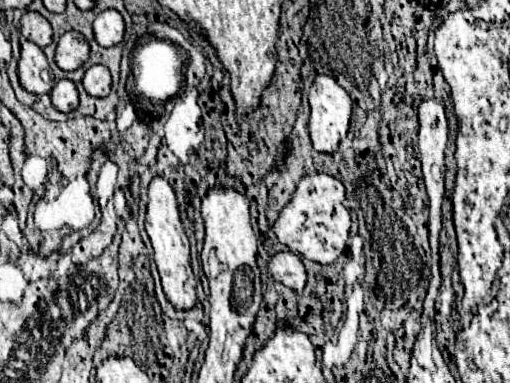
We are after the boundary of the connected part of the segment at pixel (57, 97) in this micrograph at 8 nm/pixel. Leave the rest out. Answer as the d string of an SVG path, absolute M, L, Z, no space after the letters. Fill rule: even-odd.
M62 79L54 85L52 93L50 93L50 99L52 99L52 105L62 111L62 113L70 113L78 107L78 91L76 91L76 85L68 79Z

